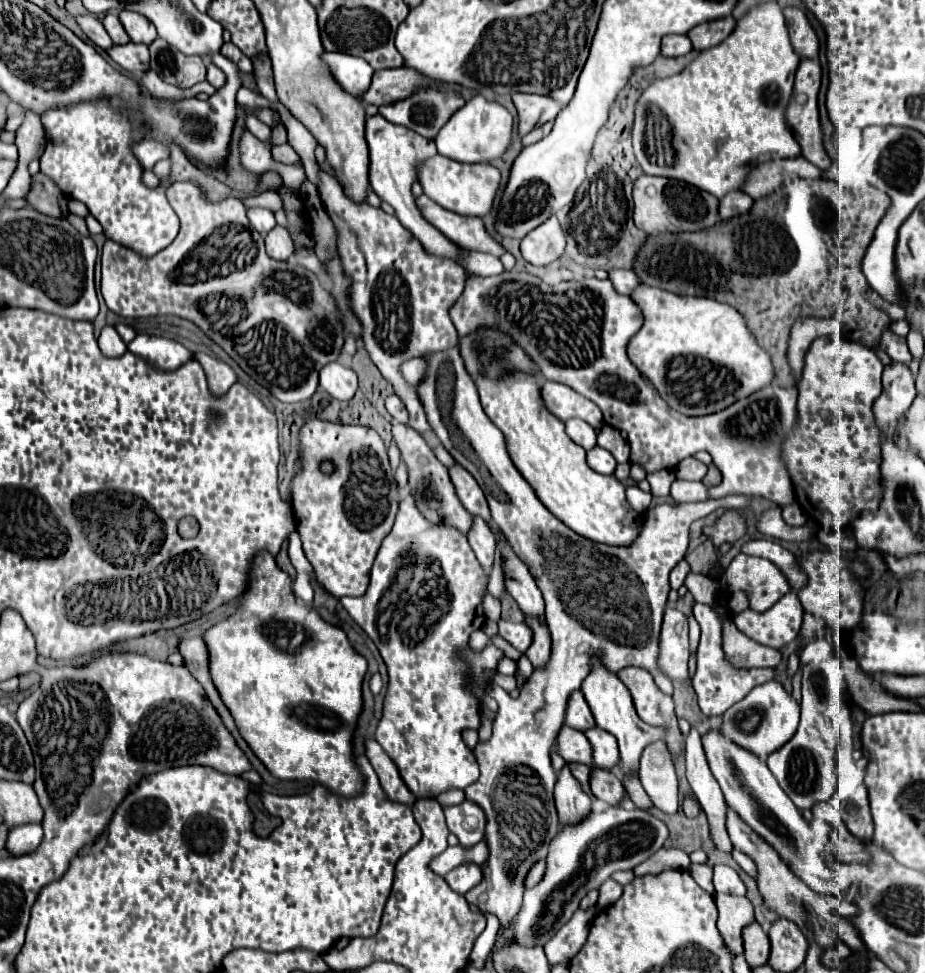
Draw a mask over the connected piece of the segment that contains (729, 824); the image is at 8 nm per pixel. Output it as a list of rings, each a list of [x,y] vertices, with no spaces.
[[[726,808],[726,830],[728,836],[732,840],[732,846],[740,852],[744,852],[748,858],[754,860],[756,868],[758,868],[758,876],[756,876],[756,884],[758,884],[758,892],[764,900],[764,904],[776,912],[780,918],[786,918],[794,924],[798,924],[806,934],[812,936],[812,940],[818,944],[820,950],[826,948],[836,948],[838,944],[838,936],[828,936],[828,930],[832,928],[830,924],[830,916],[832,916],[832,908],[826,902],[824,896],[814,894],[806,884],[802,884],[802,880],[798,880],[788,868],[786,864],[778,858],[778,854],[732,810]]]

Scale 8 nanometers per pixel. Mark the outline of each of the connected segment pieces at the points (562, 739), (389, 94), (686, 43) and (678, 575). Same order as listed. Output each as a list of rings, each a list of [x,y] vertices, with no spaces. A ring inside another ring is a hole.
[[[564,726],[558,732],[556,738],[556,752],[566,762],[580,762],[580,764],[592,764],[592,748],[586,736],[570,726]]]
[[[392,68],[392,70],[376,70],[366,96],[362,98],[364,104],[384,106],[394,104],[398,100],[408,98],[418,86],[430,84],[432,80],[422,78],[418,72],[410,68]]]
[[[670,34],[662,38],[662,50],[660,50],[662,56],[684,56],[688,52],[692,52],[692,44],[688,36]]]
[[[686,560],[678,562],[678,564],[672,568],[672,572],[670,572],[670,586],[672,586],[674,590],[678,590],[678,588],[682,586],[682,582],[684,582],[684,578],[686,578],[688,572],[690,572],[688,562],[686,562]]]

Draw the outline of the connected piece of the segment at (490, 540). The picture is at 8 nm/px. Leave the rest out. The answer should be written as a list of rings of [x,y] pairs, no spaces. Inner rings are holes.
[[[474,518],[470,534],[468,534],[468,542],[470,542],[480,566],[486,572],[490,572],[490,568],[496,562],[496,540],[494,540],[494,534],[490,532],[486,520]]]

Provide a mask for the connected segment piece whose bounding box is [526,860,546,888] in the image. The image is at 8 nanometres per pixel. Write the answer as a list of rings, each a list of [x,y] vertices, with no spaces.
[[[544,860],[536,862],[536,866],[534,866],[534,868],[528,872],[528,876],[526,876],[526,888],[538,884],[538,880],[542,880],[544,872],[546,872],[546,862],[544,862]]]

